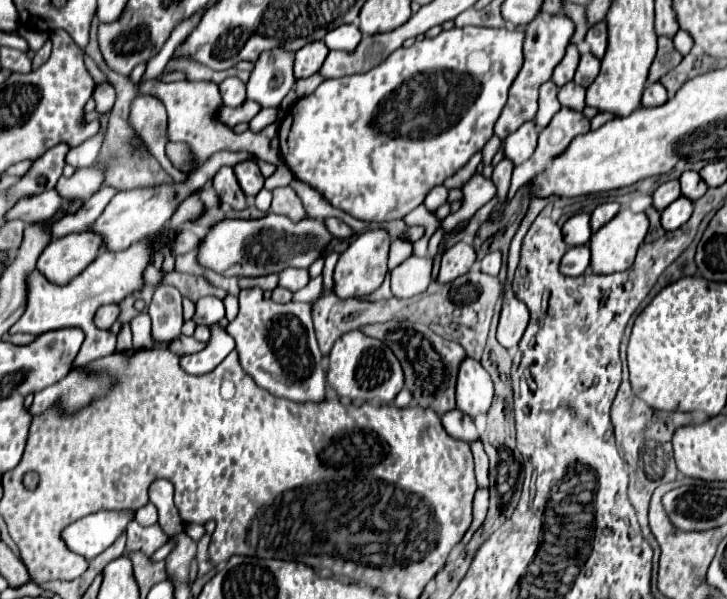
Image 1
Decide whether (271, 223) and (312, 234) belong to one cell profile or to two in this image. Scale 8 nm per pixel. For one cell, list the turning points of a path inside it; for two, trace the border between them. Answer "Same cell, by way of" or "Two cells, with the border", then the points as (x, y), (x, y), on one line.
Same cell, by way of (290, 228)

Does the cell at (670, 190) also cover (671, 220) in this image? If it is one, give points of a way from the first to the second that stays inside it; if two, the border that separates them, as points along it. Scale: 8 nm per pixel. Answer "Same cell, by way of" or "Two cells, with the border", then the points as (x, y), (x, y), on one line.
Two cells, with the border (661, 213), (662, 210), (664, 210), (664, 208), (667, 208), (672, 202), (674, 202), (674, 200), (677, 200), (681, 195)

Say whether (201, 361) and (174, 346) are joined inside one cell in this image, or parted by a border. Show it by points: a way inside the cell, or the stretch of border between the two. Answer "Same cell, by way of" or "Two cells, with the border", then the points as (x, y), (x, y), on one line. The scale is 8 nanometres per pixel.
Two cells, with the border (179, 357), (200, 352), (200, 350), (203, 350), (205, 348), (205, 343)

